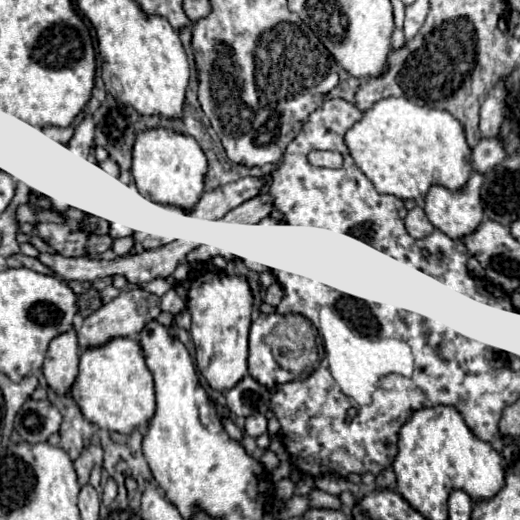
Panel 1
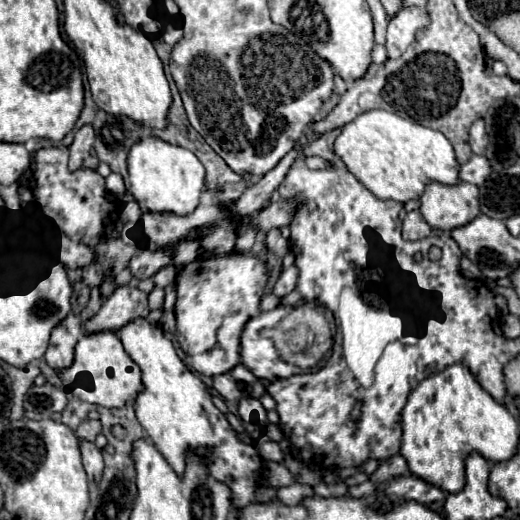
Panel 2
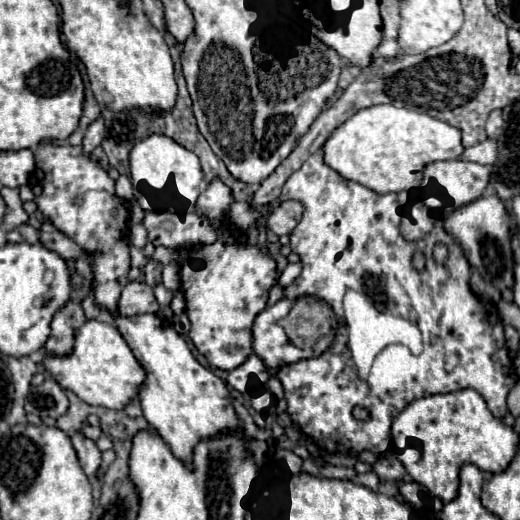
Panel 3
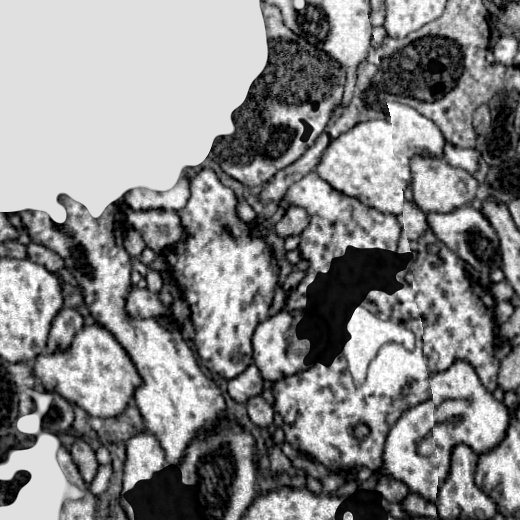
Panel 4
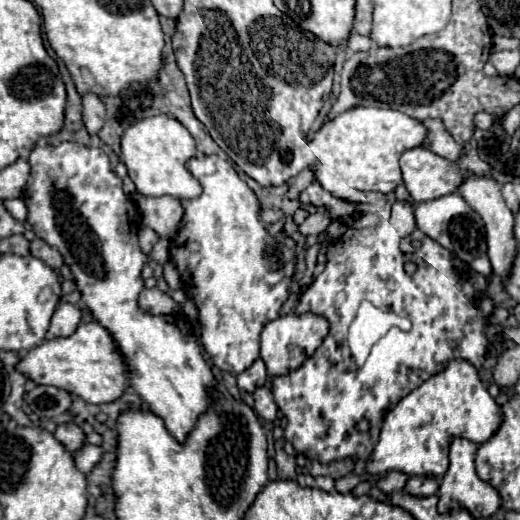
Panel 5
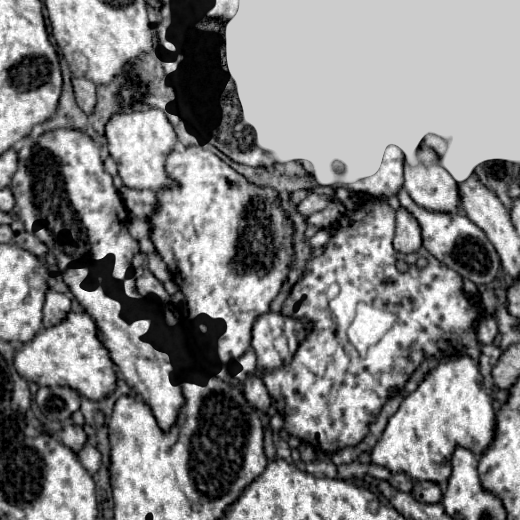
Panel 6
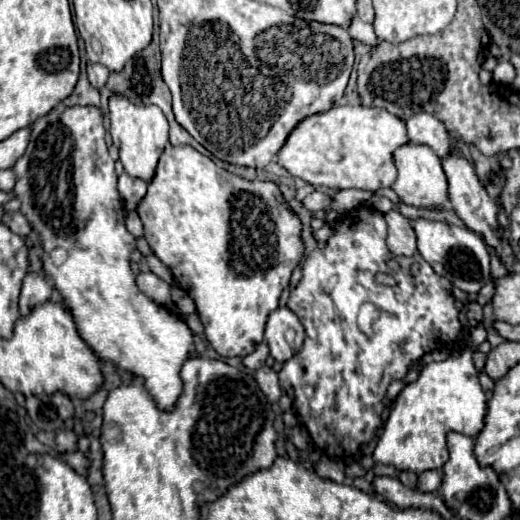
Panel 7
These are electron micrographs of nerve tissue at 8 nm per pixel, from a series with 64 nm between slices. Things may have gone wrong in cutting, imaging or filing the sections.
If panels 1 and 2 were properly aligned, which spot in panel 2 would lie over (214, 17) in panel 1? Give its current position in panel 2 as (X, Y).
(196, 42)

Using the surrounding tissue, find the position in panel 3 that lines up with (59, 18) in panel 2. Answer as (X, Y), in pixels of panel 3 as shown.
(62, 24)

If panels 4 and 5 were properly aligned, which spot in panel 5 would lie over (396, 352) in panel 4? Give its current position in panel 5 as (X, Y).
(396, 341)

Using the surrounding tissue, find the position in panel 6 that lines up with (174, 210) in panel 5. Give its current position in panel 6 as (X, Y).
(159, 206)

